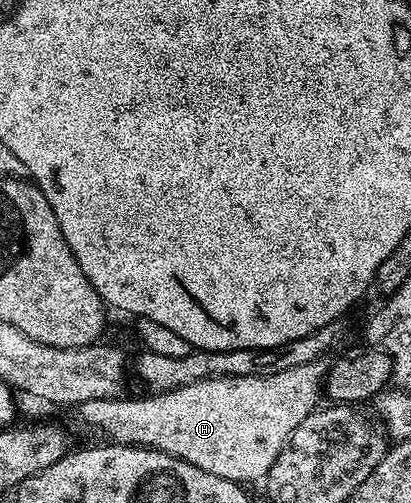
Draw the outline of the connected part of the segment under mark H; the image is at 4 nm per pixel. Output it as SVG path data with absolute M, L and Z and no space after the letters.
M316 359L308 365L295 365L293 369L284 369L284 373L257 375L256 377L238 377L217 375L214 379L201 379L192 385L174 387L171 391L143 394L143 399L93 399L77 408L78 415L90 427L95 427L107 440L119 445L149 447L163 451L177 459L204 469L216 477L230 479L233 483L251 485L265 480L276 457L290 440L290 435L319 406L324 391L327 364Z

